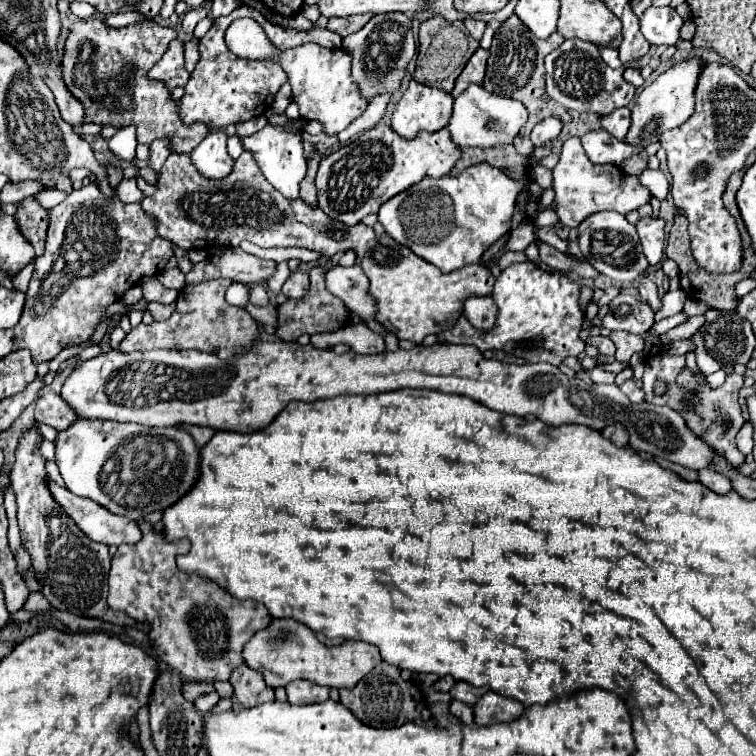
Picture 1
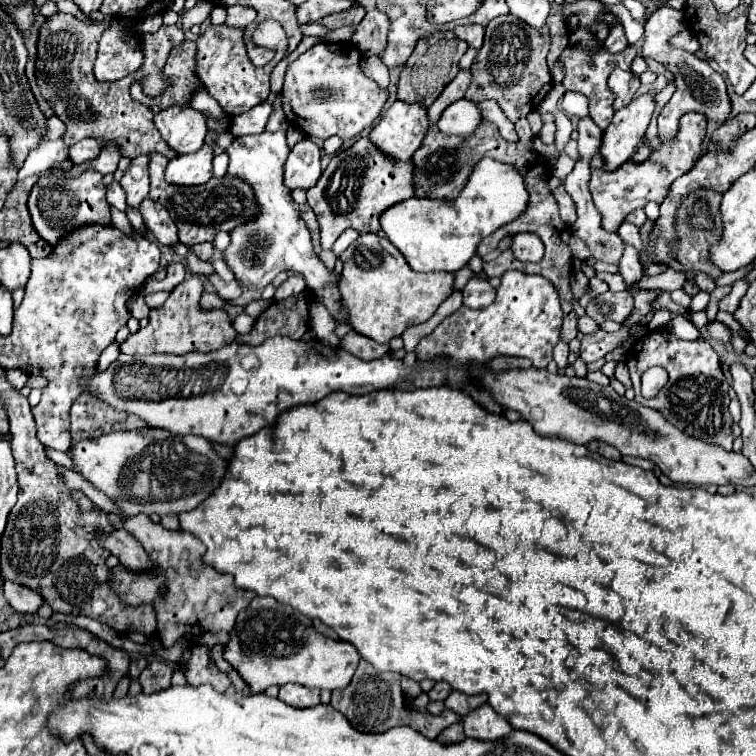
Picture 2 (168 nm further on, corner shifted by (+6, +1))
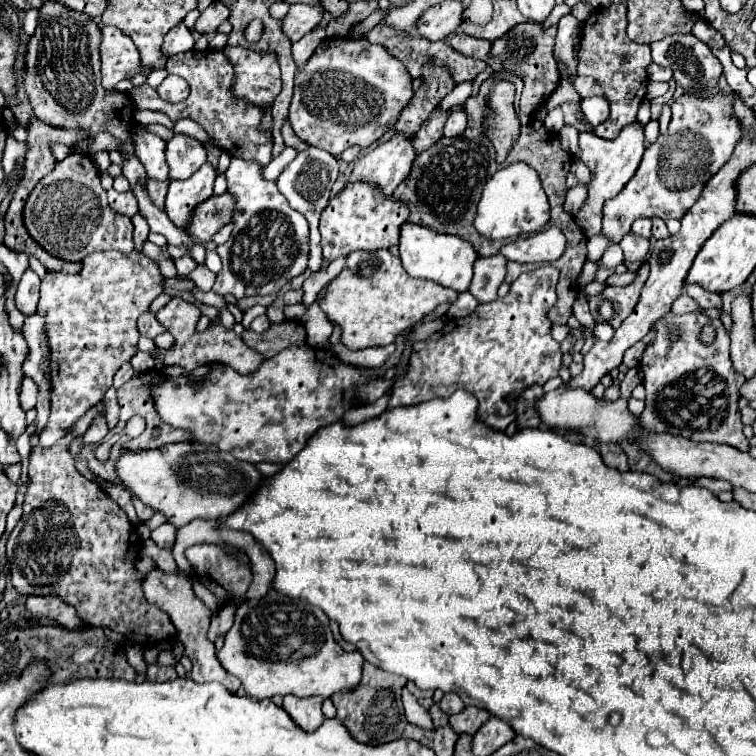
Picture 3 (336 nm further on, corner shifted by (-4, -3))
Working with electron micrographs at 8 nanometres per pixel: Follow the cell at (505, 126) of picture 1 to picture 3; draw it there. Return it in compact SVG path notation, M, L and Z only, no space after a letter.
M456 111L444 123L444 137L458 137L466 129L466 113Z

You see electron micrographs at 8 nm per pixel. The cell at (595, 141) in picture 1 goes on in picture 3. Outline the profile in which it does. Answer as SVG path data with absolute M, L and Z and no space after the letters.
M600 95L582 99L580 107L582 107L582 111L584 111L586 121L588 121L592 127L600 125L600 123L606 121L608 115L610 115L610 103L608 103L604 97L600 97Z

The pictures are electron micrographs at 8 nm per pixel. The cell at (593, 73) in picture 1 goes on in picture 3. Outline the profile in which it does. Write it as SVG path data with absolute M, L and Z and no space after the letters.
M612 3L610 7L596 9L592 17L582 23L582 41L578 51L578 75L574 87L580 97L604 95L610 101L608 121L594 127L594 135L602 139L616 139L620 131L636 121L638 107L646 95L646 67L652 63L650 45L638 45L626 35L626 5Z

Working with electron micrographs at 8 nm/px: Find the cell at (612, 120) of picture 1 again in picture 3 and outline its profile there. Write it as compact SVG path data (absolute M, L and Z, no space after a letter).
M562 75L560 85L558 85L558 89L554 91L554 95L550 95L550 99L546 101L546 103L548 103L546 107L548 107L548 111L552 111L556 105L562 105L562 103L566 103L566 101L578 103L578 101L580 101L580 95L574 91L572 81L568 81L568 75Z

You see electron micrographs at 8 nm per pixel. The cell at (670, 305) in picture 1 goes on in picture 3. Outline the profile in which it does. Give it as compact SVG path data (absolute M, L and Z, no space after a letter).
M596 323L594 325L594 337L598 341L608 341L608 339L612 339L612 335L614 335L614 329L608 323Z

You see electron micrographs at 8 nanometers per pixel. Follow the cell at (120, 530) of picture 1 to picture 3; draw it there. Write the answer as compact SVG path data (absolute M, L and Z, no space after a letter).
M154 569L150 571L146 577L144 577L144 595L150 603L158 605L164 613L170 615L176 631L178 631L178 639L182 641L184 645L184 653L192 659L192 671L190 671L190 677L196 681L196 683L210 683L210 681L218 681L222 683L230 693L236 693L240 689L240 679L234 679L232 675L228 675L224 671L224 667L218 663L216 659L216 649L214 649L214 643L206 637L208 633L208 627L210 627L210 619L212 619L212 611L194 595L192 591L192 583L190 583L190 577L186 573L162 573L160 569Z

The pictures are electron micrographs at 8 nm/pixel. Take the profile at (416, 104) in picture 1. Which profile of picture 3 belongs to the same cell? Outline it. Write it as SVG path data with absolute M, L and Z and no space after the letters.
M394 135L388 143L380 143L354 165L348 183L368 183L380 189L384 197L390 197L410 173L414 159L412 141L404 135Z

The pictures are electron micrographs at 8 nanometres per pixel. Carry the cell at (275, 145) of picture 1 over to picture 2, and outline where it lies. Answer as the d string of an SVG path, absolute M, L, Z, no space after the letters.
M264 131L260 135L236 137L234 143L226 149L226 153L230 155L226 175L236 175L250 183L262 207L258 219L230 233L232 245L228 247L228 253L224 253L226 265L234 271L236 279L250 289L264 289L280 271L300 273L306 279L308 287L314 291L326 289L330 285L338 287L342 275L334 269L328 269L314 253L310 233L300 219L300 211L290 195L290 189L284 185L284 163L288 159L288 151L290 147L286 143L284 131Z

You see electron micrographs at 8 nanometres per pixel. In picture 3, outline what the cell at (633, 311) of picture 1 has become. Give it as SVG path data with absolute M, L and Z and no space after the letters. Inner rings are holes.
M642 263L638 273L636 273L636 279L630 285L626 285L626 287L606 287L602 293L590 297L588 303L590 303L590 313L594 315L594 321L606 321L614 329L618 329L620 323L634 311L634 307L638 303L638 297L640 297L640 289L642 289L646 277L648 277L648 263ZM606 299L612 301L612 309L614 309L610 319L602 319L602 315L600 315L600 305Z

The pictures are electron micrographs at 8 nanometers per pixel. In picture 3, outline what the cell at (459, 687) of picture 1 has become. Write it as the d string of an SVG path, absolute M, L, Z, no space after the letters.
M466 707L462 713L450 717L450 727L458 735L462 735L462 733L474 735L488 719L490 719L490 713L488 711L478 709L478 707Z

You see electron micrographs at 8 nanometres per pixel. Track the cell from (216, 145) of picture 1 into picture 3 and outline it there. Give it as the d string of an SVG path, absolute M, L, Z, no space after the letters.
M204 163L190 179L170 181L164 211L176 227L180 229L188 227L188 221L196 205L200 205L212 195L214 179L216 179L214 167L210 163Z

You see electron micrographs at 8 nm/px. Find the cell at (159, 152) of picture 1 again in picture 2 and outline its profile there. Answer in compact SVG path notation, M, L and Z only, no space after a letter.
M148 155L132 159L128 171L124 173L120 185L124 187L128 195L128 205L140 207L140 203L146 199L148 189L150 189L150 173L148 173Z

